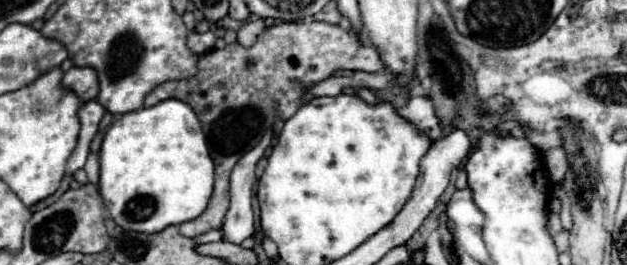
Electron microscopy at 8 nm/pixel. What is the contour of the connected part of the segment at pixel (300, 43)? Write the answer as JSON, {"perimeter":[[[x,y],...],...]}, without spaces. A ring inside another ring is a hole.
{"perimeter":[[[323,21],[279,23],[267,27],[249,49],[233,43],[221,51],[215,49],[205,53],[195,77],[161,83],[145,97],[147,107],[165,99],[179,99],[191,105],[203,125],[209,153],[215,163],[215,187],[209,205],[197,219],[179,225],[183,235],[195,237],[221,227],[229,203],[229,175],[233,165],[261,141],[261,131],[271,129],[281,117],[289,119],[301,107],[307,89],[329,79],[335,71],[383,71],[383,63],[371,43],[361,43],[339,25]]]}

